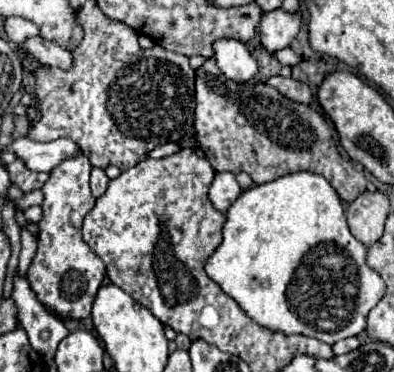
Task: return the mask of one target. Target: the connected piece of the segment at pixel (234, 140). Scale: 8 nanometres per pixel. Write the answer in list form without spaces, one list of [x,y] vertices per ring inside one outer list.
[[[210,57],[196,69],[196,113],[194,113],[194,129],[196,139],[206,153],[206,159],[216,171],[230,171],[240,173],[246,171],[256,185],[274,181],[282,175],[298,173],[298,171],[310,171],[324,175],[328,183],[334,187],[338,197],[346,203],[354,201],[360,193],[366,191],[366,175],[362,171],[356,171],[352,161],[342,157],[336,141],[332,137],[332,129],[326,123],[326,119],[310,105],[290,101],[288,97],[282,97],[276,89],[270,89],[268,85],[238,85],[226,77],[222,77],[222,71],[216,67],[216,61]]]

